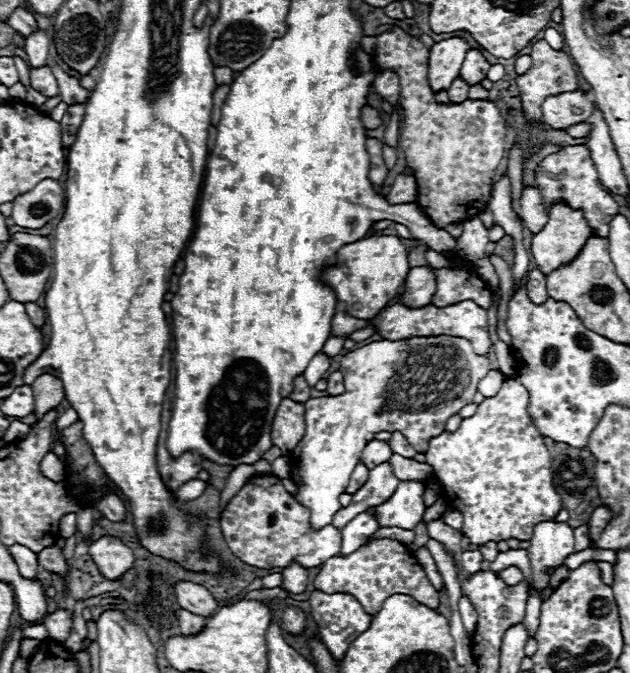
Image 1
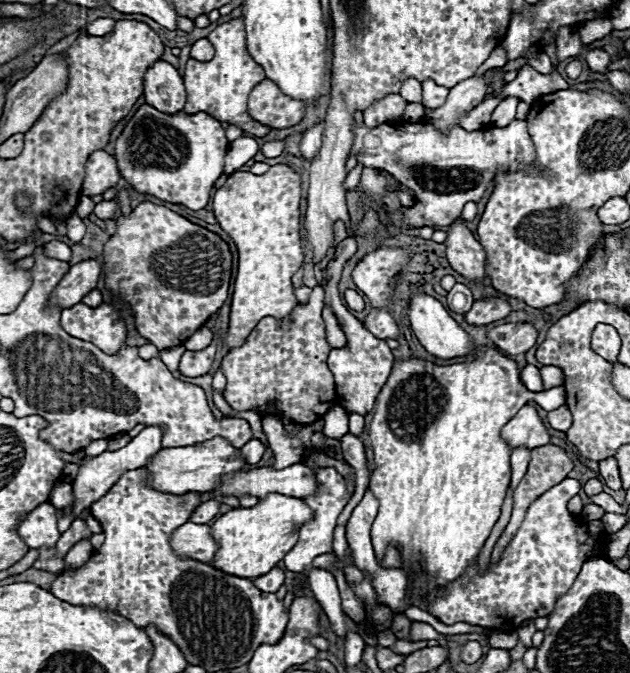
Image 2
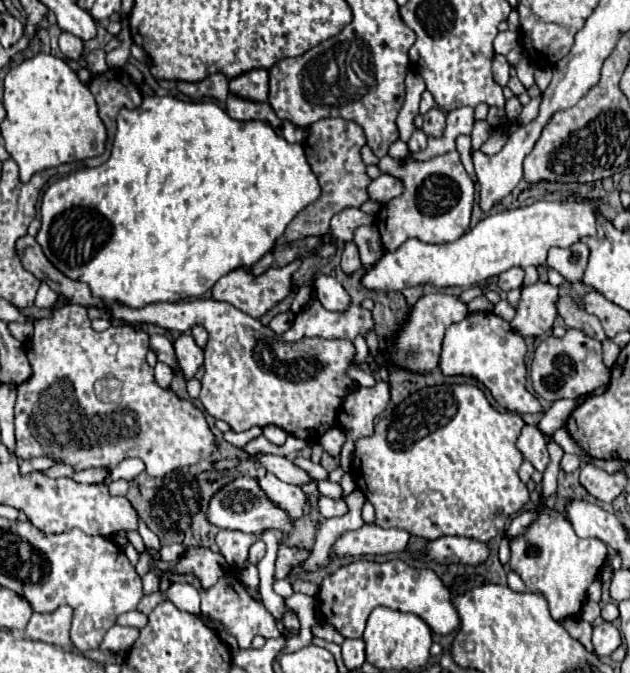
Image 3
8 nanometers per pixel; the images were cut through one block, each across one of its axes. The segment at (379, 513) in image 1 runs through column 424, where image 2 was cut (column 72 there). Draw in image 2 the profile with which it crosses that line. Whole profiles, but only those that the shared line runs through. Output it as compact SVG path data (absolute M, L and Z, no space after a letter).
M146 426L146 428L144 428L136 438L132 438L124 448L114 450L114 452L106 450L106 452L102 452L100 456L90 458L90 460L80 468L78 480L72 482L76 502L74 502L72 506L64 508L64 510L58 510L58 516L68 514L68 512L74 512L74 514L78 516L82 510L90 508L96 500L100 500L100 496L104 496L104 492L108 492L124 472L144 468L144 466L162 450L162 436L164 436L164 430L162 430L160 426Z

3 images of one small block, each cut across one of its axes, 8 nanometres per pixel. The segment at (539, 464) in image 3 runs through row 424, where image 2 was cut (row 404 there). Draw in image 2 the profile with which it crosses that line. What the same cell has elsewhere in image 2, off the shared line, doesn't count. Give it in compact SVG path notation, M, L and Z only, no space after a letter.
M524 404L516 416L502 428L502 438L508 440L512 448L524 444L526 448L538 448L550 442L550 434L532 404Z

